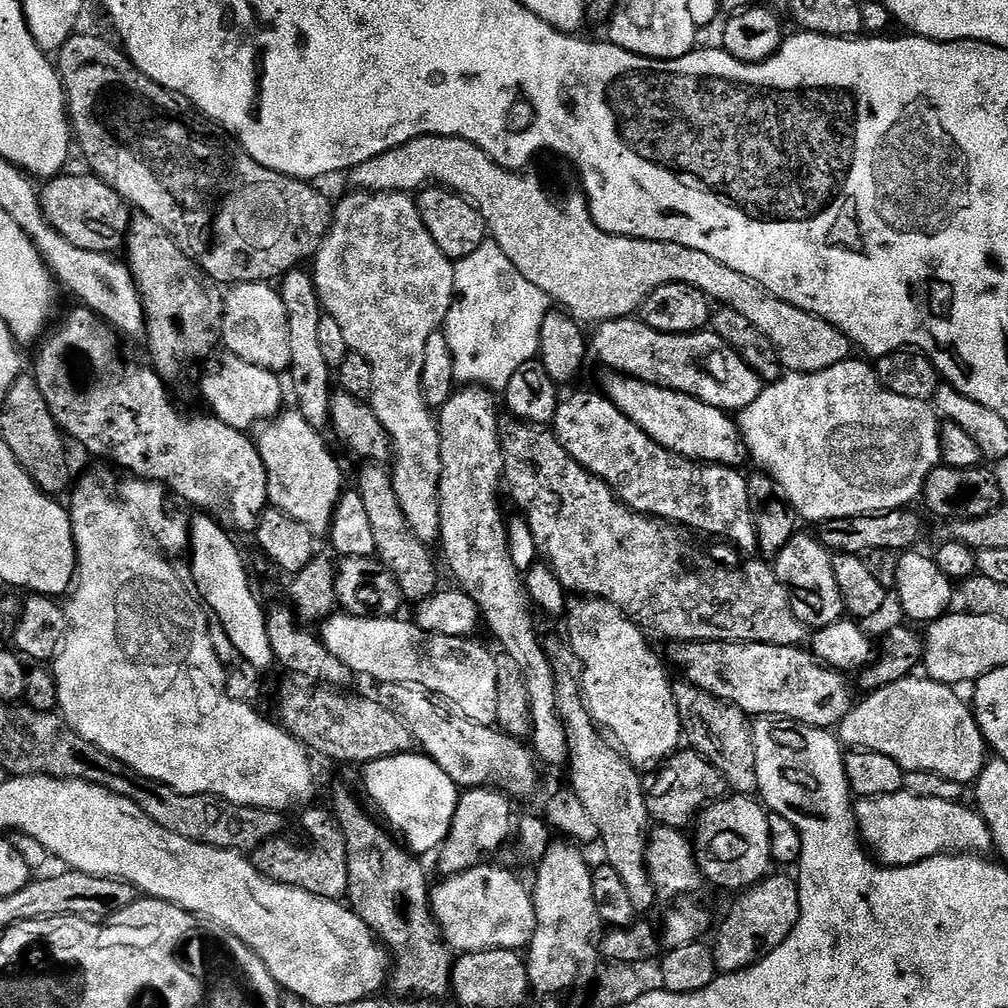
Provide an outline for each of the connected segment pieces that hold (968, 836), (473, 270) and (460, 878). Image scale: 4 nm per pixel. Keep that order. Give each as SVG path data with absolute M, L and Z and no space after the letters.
M895 792L869 800L857 799L854 804L854 819L858 825L858 835L870 849L871 855L881 865L890 868L905 868L945 854L988 854L993 851L992 835L986 822L975 807L967 808L964 802L942 798L918 798L909 792Z
M484 240L470 258L455 261L454 299L442 331L450 342L457 385L504 389L518 366L537 359L542 318L549 311L548 295L518 274L495 240Z
M481 862L476 867L459 872L456 876L443 877L440 885L430 892L432 916L440 928L449 949L457 953L477 952L478 950L498 950L499 948L527 949L536 929L536 911L529 885L523 884L512 872L504 868L495 868L492 862Z

